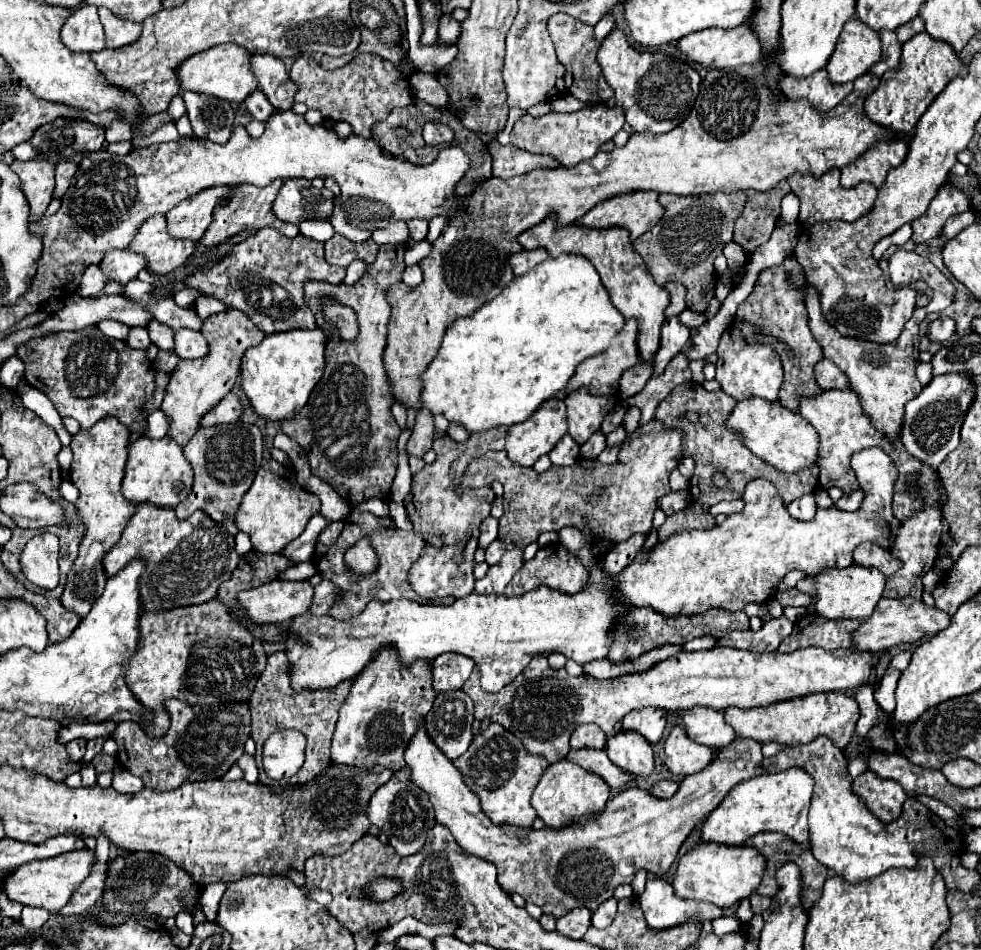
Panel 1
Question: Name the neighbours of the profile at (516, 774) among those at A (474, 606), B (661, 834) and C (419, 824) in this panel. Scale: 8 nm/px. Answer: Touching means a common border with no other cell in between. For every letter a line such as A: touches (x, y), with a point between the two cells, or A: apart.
A: apart
B: touches (479, 802)
C: apart

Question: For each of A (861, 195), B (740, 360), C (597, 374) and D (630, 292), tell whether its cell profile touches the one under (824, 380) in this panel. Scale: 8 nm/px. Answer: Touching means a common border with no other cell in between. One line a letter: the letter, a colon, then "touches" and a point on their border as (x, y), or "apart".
A: apart
B: apart
C: apart
D: apart

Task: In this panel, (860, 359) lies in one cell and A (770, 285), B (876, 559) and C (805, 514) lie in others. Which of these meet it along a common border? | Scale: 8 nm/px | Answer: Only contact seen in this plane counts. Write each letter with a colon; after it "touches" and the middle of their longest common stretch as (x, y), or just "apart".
A: touches (808, 322)
B: apart
C: apart

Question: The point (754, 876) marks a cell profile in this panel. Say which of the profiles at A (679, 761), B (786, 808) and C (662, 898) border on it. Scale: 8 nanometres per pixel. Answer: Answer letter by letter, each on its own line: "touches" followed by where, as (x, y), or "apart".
A: apart
B: touches (722, 844)
C: touches (693, 899)

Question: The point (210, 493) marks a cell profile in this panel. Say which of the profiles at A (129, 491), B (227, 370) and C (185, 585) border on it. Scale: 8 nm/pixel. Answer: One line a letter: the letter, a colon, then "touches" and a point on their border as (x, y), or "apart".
A: touches (192, 478)
B: touches (192, 436)
C: touches (207, 516)

